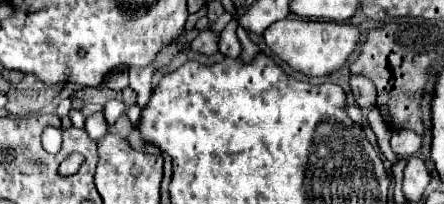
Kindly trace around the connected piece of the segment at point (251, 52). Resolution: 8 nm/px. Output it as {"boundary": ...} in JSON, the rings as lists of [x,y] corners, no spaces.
{"boundary":[[[238,28],[238,40],[240,40],[240,44],[242,44],[242,54],[240,54],[240,60],[242,62],[252,62],[256,56],[258,56],[258,46],[248,38],[248,34],[246,34],[246,30],[244,28]]]}

